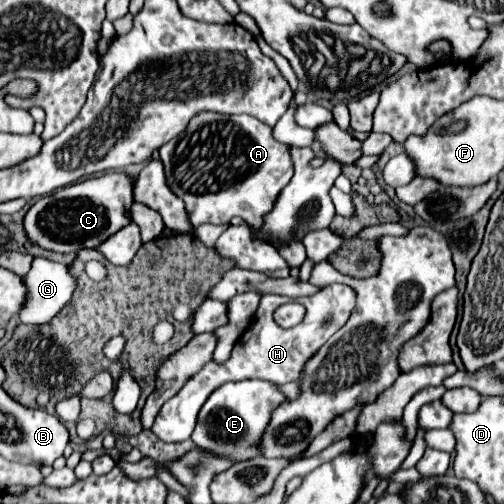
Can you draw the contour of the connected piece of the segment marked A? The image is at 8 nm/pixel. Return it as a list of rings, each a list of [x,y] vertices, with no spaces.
[[[218,112],[196,114],[180,136],[172,138],[168,144],[160,148],[160,160],[164,164],[168,186],[186,204],[186,214],[192,224],[190,232],[194,232],[200,224],[228,224],[234,216],[240,216],[250,226],[258,228],[262,216],[272,210],[276,196],[294,174],[288,146],[276,142],[272,138],[272,128],[248,114],[238,116],[226,116]]]

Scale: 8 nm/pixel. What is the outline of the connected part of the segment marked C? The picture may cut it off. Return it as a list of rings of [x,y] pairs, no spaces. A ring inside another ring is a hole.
[[[104,174],[36,200],[36,204],[26,212],[22,224],[34,246],[60,254],[72,254],[82,248],[98,248],[102,240],[126,226],[130,222],[126,212],[132,202],[132,178],[126,174]]]

